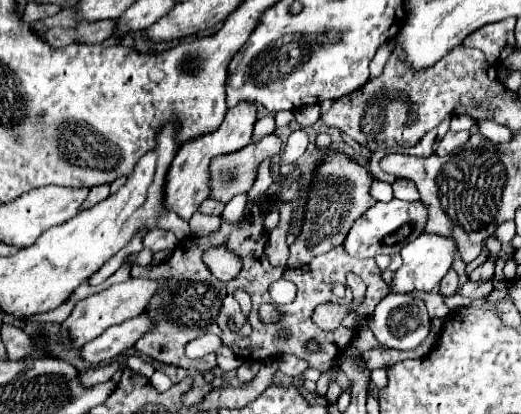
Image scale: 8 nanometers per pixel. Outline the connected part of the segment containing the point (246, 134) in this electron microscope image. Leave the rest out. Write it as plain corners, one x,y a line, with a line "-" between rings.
251,101
245,103
237,103
235,107
227,109
223,123
219,125
217,131
201,135
199,139
191,139
189,143
183,143
181,149
177,151
169,175
167,175
167,185
165,185
165,205
175,211
177,215
181,215
185,221
191,219
191,215
197,211
197,207
207,199
209,195
209,161
215,155
221,153
231,153
237,151
241,147
245,147
247,143
251,143
251,135
253,135
253,127
257,123
257,105

